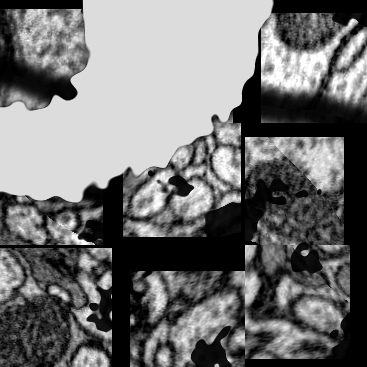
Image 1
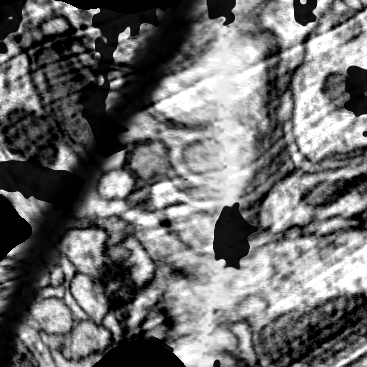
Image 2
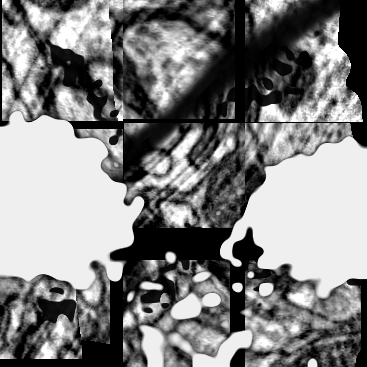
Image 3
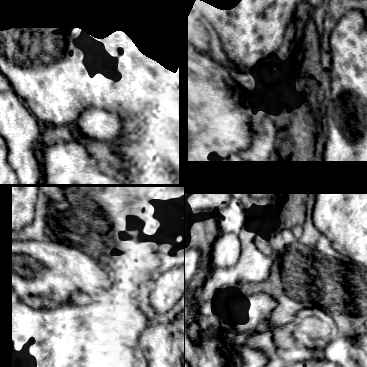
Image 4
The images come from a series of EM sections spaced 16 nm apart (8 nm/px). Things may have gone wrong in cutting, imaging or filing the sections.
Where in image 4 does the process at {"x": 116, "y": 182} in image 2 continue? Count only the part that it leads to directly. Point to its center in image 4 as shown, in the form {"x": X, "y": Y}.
{"x": 226, "y": 250}

